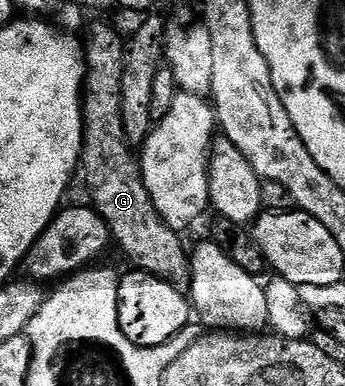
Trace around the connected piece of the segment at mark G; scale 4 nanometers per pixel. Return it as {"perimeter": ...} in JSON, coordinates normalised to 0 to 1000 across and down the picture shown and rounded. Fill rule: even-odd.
{"perimeter":[[[278,62],[249,93],[249,184],[243,189],[243,246],[238,277],[243,285],[243,381],[232,399],[243,477],[267,505],[264,536],[275,539],[304,575],[322,619],[371,661],[386,697],[429,705],[438,715],[478,725],[507,746],[533,751],[557,731],[557,679],[548,645],[533,645],[522,624],[525,604],[496,591],[458,554],[441,531],[435,503],[417,479],[417,456],[406,448],[406,420],[383,376],[371,370],[365,337],[357,334],[354,301],[354,207],[359,176],[362,96],[348,96],[313,62]]]}

